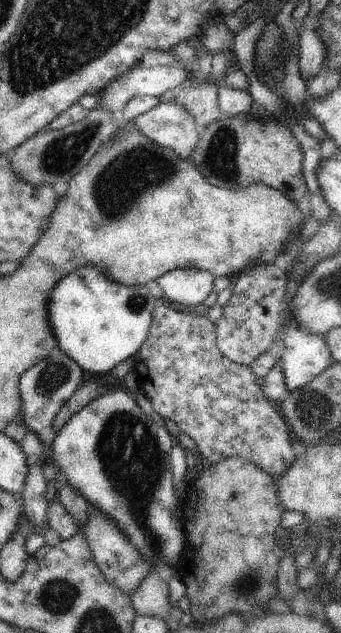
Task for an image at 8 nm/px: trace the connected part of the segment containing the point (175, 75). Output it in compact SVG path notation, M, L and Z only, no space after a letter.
M155 66L145 69L132 68L112 79L101 92L102 108L124 110L132 95L162 97L168 90L184 84L190 73L175 66Z

